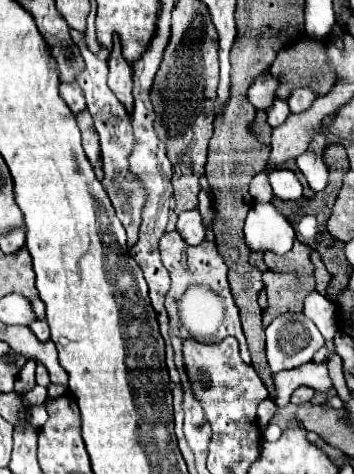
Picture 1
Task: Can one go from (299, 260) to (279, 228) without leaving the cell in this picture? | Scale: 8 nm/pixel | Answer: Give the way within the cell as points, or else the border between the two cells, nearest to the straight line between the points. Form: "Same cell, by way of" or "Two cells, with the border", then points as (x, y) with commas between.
Two cells, with the border (263, 254), (266, 251), (271, 251), (276, 255), (287, 255), (287, 252), (291, 251), (296, 239)

